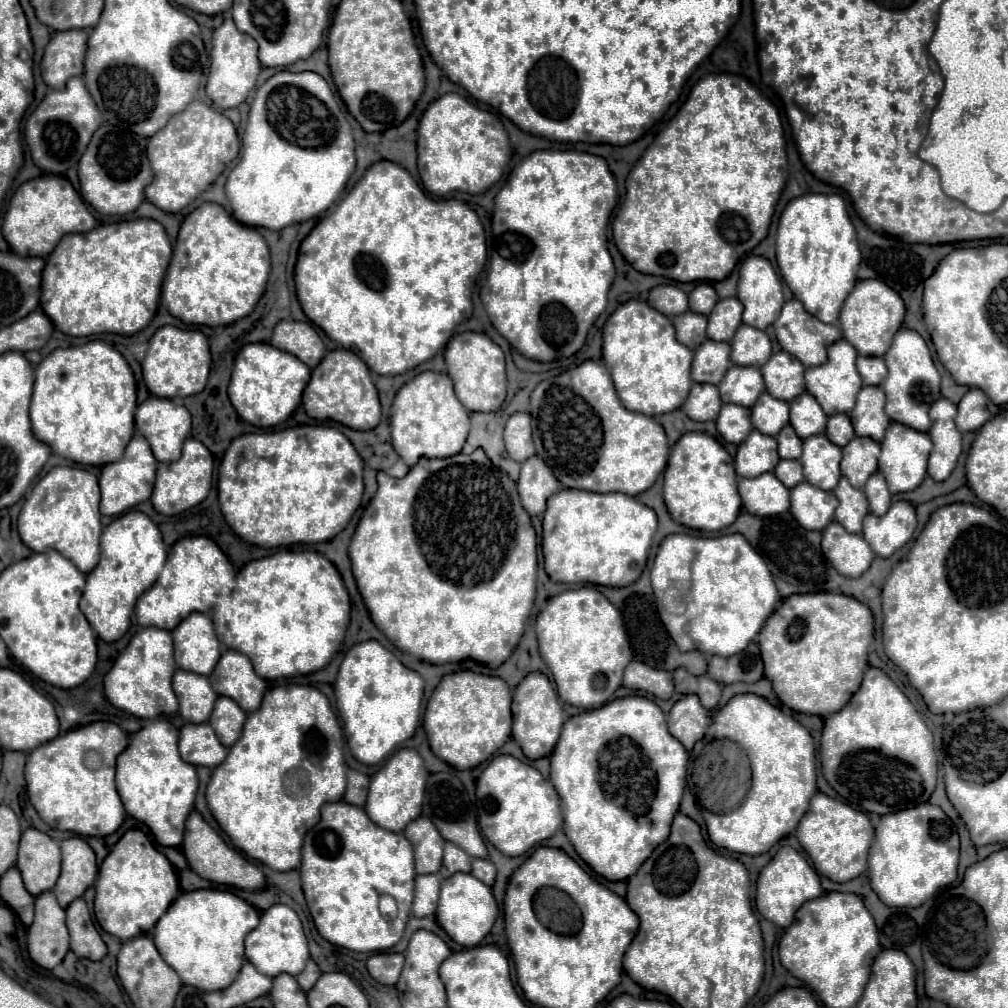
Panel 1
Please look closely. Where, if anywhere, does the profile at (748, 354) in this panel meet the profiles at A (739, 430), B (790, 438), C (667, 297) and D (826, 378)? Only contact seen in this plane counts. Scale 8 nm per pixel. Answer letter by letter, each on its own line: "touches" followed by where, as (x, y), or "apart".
A: apart
B: apart
C: apart
D: apart

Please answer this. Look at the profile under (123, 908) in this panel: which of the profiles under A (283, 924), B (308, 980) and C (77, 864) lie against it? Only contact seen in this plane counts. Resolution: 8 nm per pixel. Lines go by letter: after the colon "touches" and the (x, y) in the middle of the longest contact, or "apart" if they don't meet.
A: apart
B: apart
C: touches (96, 875)

